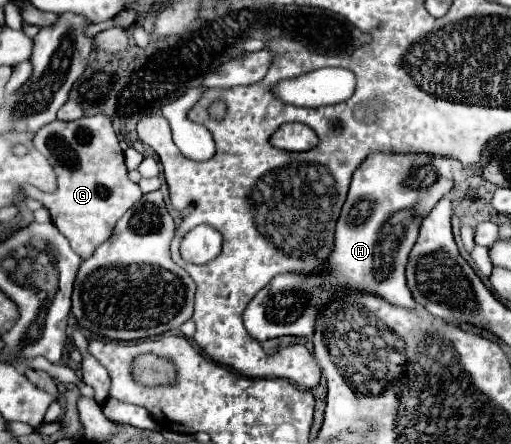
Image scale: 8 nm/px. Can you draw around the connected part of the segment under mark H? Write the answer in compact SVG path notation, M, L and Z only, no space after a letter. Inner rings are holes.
M372 153L352 177L348 199L334 231L334 247L318 275L304 273L282 273L248 303L244 311L244 325L254 339L260 343L272 337L296 335L312 337L316 319L330 301L342 293L370 293L384 301L418 309L408 285L406 285L406 263L416 243L422 219L434 209L434 205L454 189L452 161L448 157L426 157L426 155L396 155L396 153ZM410 209L410 211L408 211ZM400 211L408 213L408 221L402 227L404 235L396 235L396 245L382 245L384 225Z

